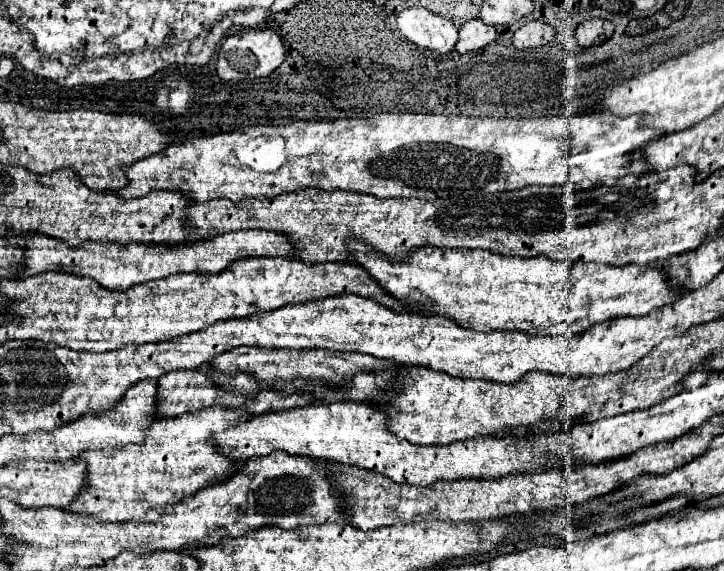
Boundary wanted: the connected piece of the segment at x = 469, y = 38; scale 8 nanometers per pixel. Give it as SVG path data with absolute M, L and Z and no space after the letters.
M472 19L460 27L460 35L458 35L458 43L456 43L454 51L458 51L458 53L476 51L476 49L482 49L482 47L494 43L496 37L498 37L498 33L494 27L484 25L478 19Z

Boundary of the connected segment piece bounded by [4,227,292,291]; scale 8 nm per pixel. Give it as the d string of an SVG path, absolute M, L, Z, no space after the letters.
M12 227L4 229L4 239L24 239L24 257L26 265L18 269L16 279L26 279L30 275L40 275L46 271L74 273L78 277L90 277L100 283L104 289L130 289L132 285L162 279L172 273L218 273L226 271L234 261L244 257L292 257L292 243L284 235L272 235L270 231L249 229L230 231L228 235L216 235L204 243L192 243L184 247L168 247L154 243L102 243L102 241L84 241L78 245L68 245L62 239L48 235L38 235L36 231L14 231Z

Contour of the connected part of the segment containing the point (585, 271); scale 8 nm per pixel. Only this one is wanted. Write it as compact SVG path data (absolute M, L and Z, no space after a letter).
M348 239L346 245L354 251L354 261L362 265L390 295L412 305L426 305L422 313L430 315L446 315L460 323L462 327L474 331L526 331L530 335L576 335L586 331L596 323L604 323L606 319L632 315L642 317L652 309L672 303L680 297L680 293L666 287L666 275L660 271L660 265L648 267L608 267L598 263L570 263L570 261L554 261L550 257L506 257L498 253L490 253L484 249L476 251L452 251L438 247L422 247L412 253L408 261L392 261L384 255L378 255L366 243L358 243Z

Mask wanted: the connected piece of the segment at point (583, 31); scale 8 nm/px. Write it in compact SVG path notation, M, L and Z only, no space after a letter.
M590 19L586 21L584 25L578 27L578 33L576 33L576 39L580 45L596 45L596 43L602 43L604 39L608 39L614 31L614 25L606 19Z

